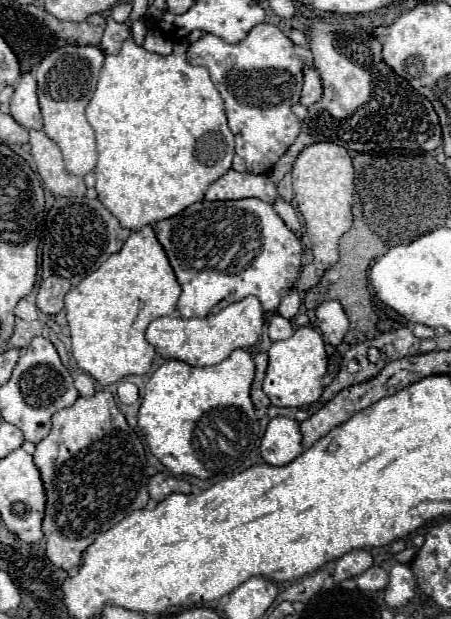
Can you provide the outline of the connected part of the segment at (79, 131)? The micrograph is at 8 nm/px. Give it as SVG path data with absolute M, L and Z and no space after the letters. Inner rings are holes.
M65 45L51 51L35 69L37 95L43 113L43 129L53 139L65 159L65 167L73 175L87 175L97 163L97 141L85 119L85 109L93 97L105 53L95 45Z

